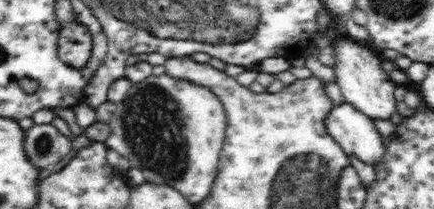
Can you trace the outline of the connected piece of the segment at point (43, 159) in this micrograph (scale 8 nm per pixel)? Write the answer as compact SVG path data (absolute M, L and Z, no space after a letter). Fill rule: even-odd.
M33 124L25 132L26 156L38 169L59 163L71 151L71 138L61 134L57 128L48 124Z

